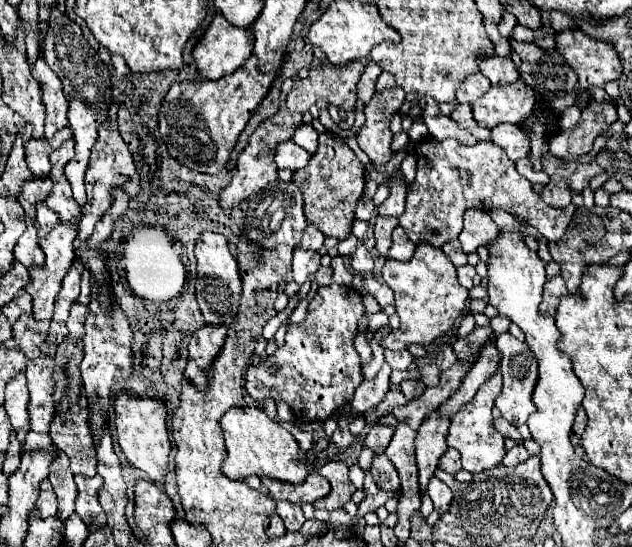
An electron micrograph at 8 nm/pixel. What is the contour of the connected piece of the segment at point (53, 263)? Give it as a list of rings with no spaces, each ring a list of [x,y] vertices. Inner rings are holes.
[[[57,224],[49,236],[41,238],[41,248],[45,252],[45,264],[39,268],[29,268],[31,282],[25,286],[25,292],[33,298],[33,316],[37,320],[51,320],[53,300],[61,288],[61,280],[73,264],[73,240],[77,230],[69,224]]]

